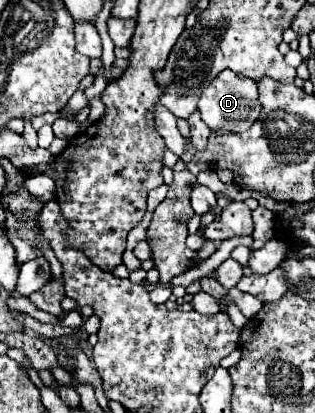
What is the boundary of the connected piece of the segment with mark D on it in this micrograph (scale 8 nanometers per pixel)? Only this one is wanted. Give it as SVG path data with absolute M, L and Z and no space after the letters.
M222 71L214 77L214 81L202 91L202 97L198 101L198 111L204 119L204 123L212 131L246 131L254 119L258 119L260 103L258 103L258 91L256 81L250 77L244 77L234 71Z

